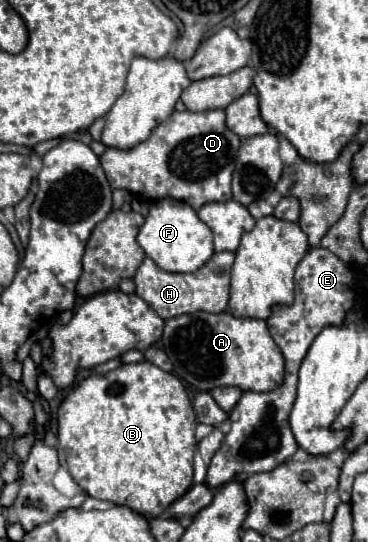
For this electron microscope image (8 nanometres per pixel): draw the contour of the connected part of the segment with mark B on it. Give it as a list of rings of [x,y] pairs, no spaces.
[[[142,361],[120,365],[104,375],[80,381],[58,409],[58,457],[74,481],[90,497],[130,507],[140,515],[160,517],[168,505],[192,487],[192,459],[196,453],[196,415],[184,385],[172,373]]]

